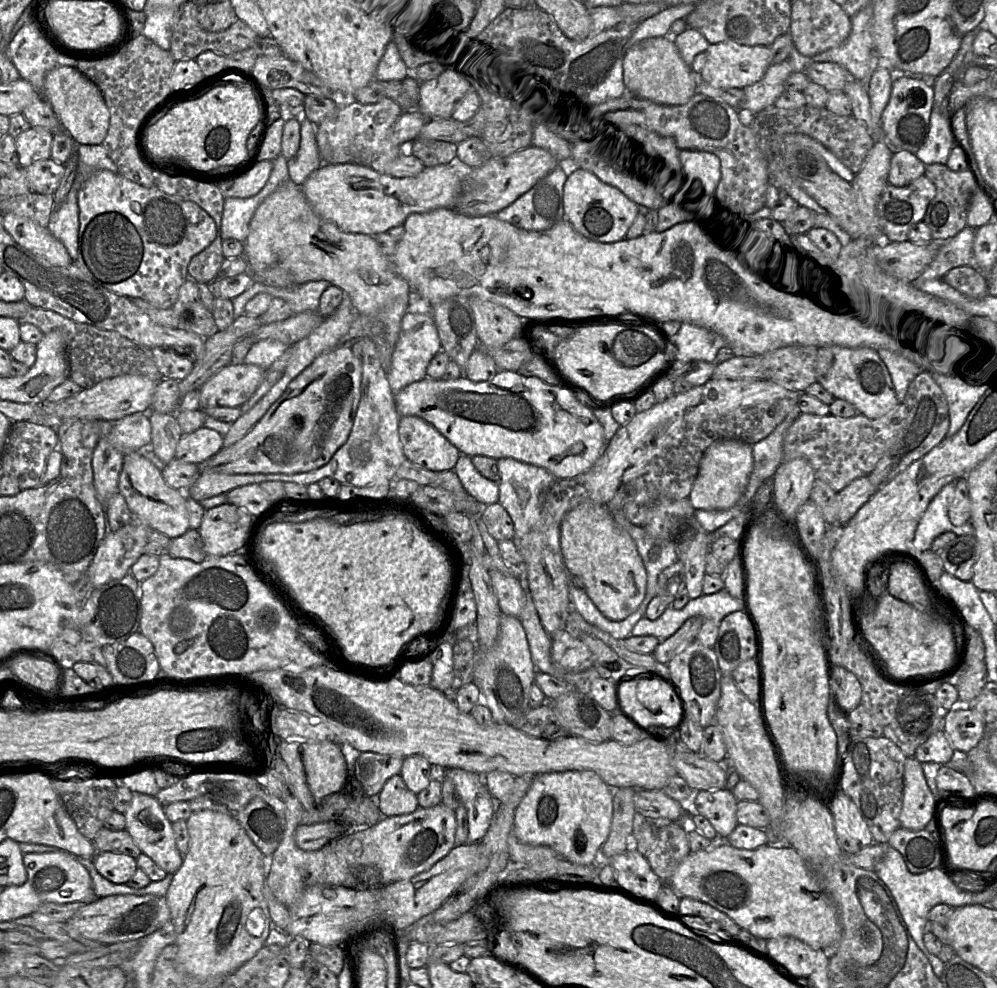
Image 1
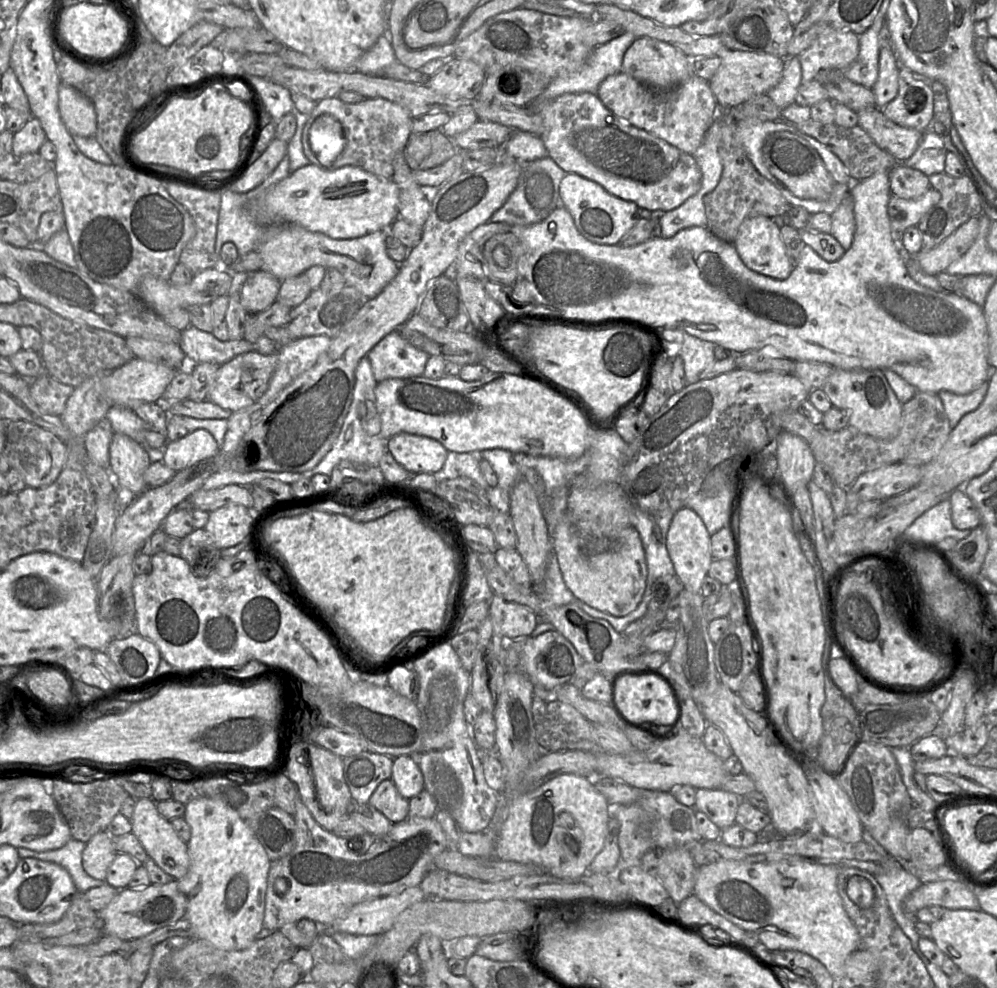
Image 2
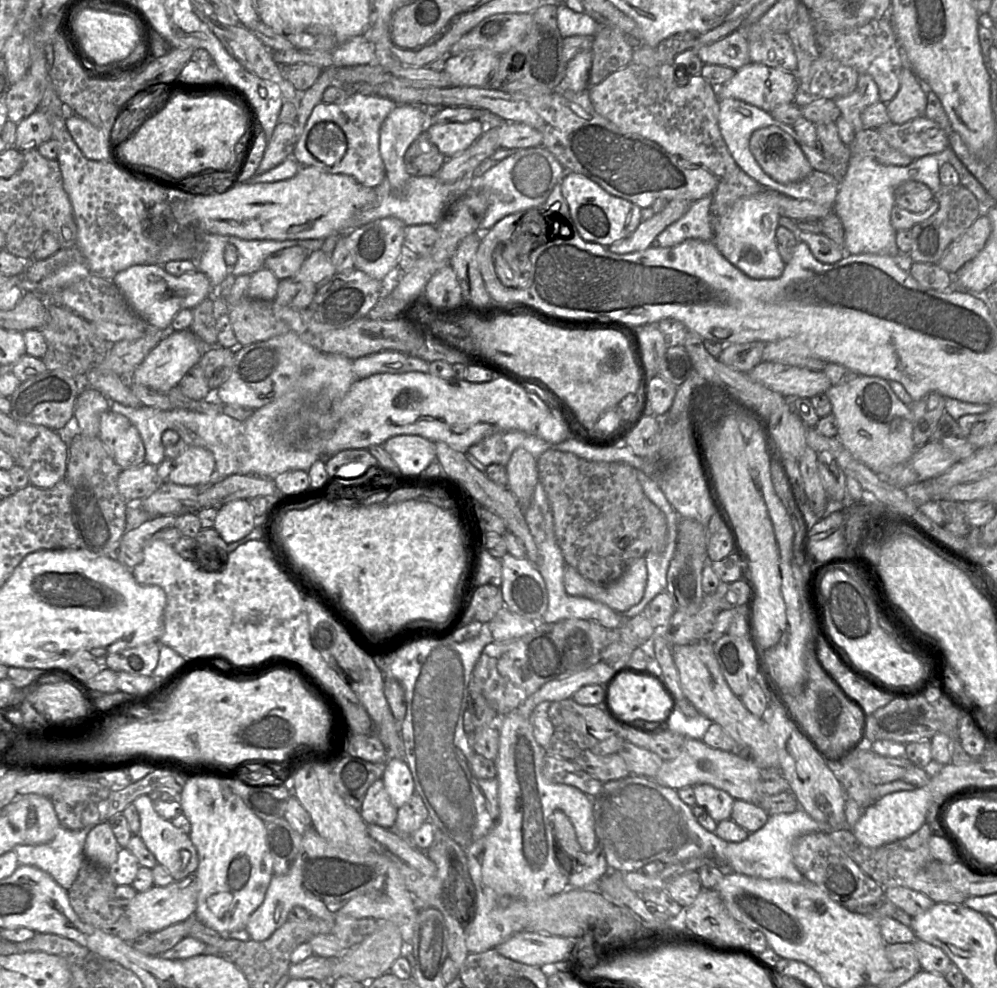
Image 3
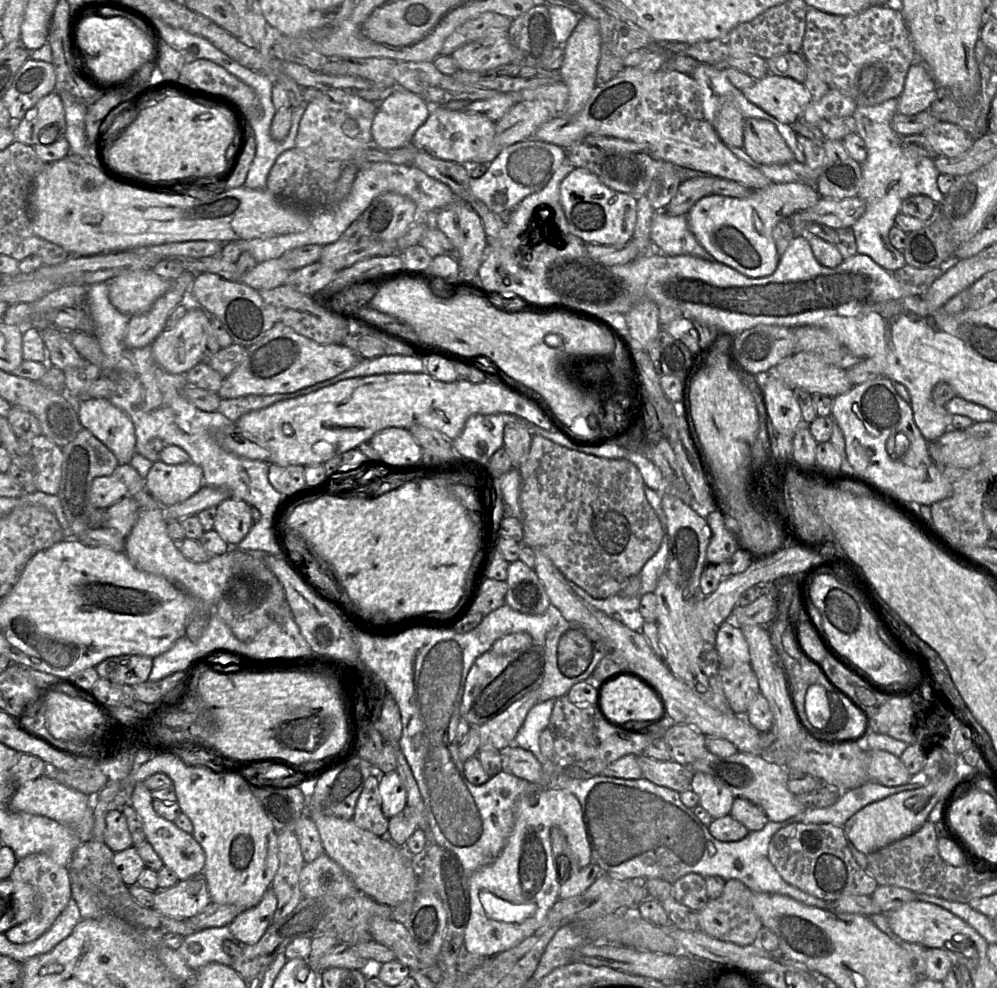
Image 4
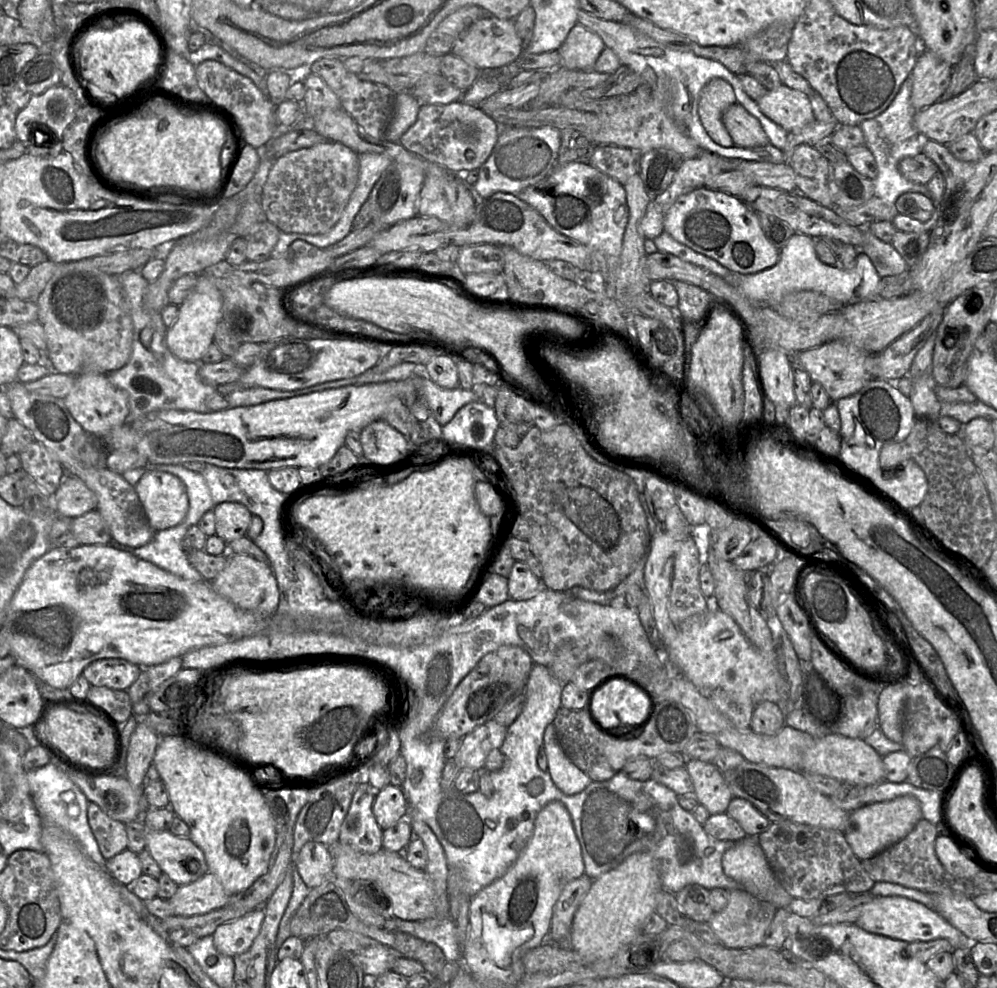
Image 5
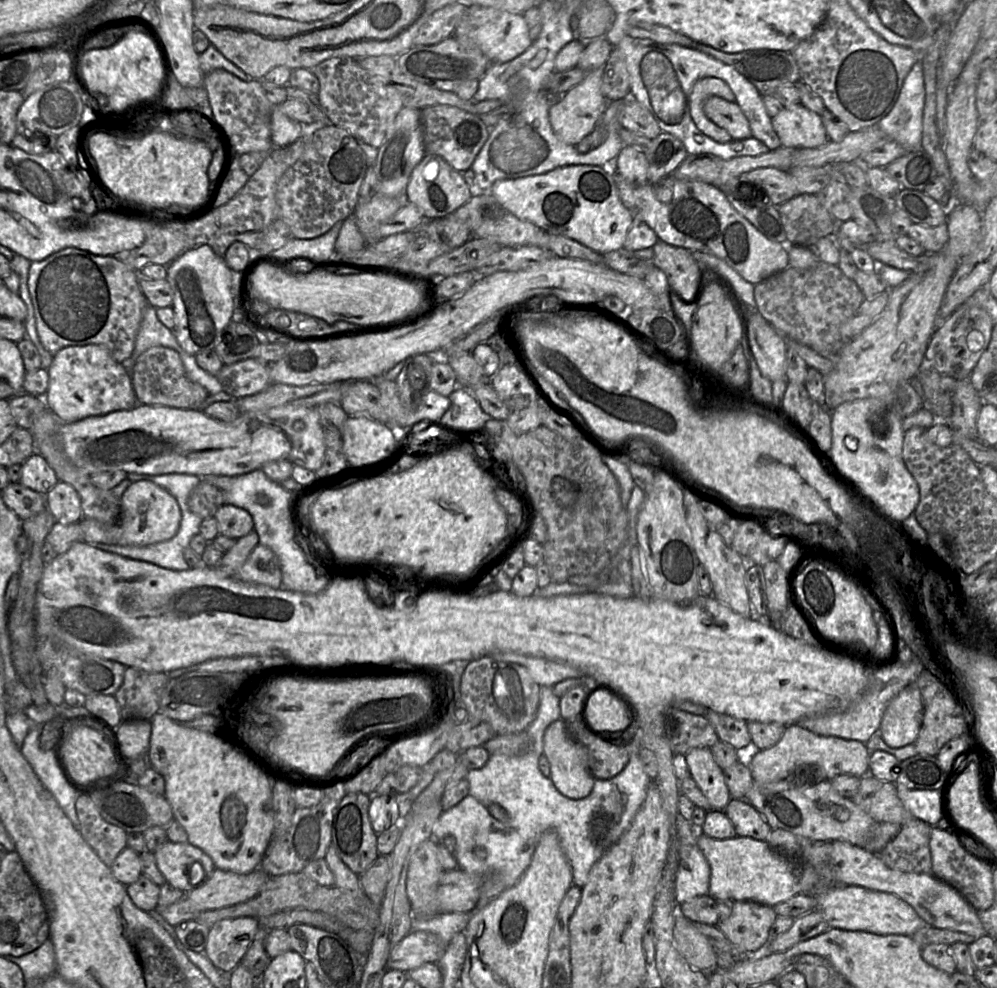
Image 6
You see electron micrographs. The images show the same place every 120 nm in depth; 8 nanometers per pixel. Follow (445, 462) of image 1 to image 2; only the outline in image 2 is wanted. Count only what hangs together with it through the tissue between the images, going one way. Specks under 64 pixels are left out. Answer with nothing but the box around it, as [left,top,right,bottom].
[388,432,449,474]

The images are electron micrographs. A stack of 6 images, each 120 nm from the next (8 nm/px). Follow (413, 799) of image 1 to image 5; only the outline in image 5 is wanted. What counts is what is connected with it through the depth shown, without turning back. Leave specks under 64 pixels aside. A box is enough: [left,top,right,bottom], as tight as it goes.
[338,780,383,854]

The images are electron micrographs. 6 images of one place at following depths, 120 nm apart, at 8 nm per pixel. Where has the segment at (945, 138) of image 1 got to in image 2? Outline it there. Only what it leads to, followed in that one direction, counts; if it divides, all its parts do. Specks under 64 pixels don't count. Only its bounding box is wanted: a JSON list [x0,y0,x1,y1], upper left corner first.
[900,128,946,177]

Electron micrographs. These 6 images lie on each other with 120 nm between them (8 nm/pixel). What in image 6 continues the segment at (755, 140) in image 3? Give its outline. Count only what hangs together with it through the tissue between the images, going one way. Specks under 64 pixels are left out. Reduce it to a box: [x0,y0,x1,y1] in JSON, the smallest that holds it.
[703,96,752,139]

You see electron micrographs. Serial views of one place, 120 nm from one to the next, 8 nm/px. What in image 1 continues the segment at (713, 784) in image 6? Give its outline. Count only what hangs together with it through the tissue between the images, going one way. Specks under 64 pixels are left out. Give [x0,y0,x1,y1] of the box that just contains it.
[691,788,738,838]

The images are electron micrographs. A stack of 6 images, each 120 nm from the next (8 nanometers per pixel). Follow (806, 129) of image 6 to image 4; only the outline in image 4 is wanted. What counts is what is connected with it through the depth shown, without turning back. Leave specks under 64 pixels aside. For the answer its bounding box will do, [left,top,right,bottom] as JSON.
[742,74,811,125]

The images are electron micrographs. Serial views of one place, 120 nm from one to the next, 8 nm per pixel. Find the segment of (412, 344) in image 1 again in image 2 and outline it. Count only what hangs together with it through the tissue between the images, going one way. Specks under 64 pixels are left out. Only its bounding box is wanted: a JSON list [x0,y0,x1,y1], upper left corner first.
[366,331,430,383]

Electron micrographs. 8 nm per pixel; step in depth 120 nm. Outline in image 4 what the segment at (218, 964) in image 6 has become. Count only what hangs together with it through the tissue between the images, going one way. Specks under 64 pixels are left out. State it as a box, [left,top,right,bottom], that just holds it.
[229,886,277,945]

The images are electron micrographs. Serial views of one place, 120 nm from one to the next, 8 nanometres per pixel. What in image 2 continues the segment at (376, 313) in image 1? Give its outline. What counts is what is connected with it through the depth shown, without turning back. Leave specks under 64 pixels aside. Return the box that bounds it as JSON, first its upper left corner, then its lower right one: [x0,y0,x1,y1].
[258,224,399,299]

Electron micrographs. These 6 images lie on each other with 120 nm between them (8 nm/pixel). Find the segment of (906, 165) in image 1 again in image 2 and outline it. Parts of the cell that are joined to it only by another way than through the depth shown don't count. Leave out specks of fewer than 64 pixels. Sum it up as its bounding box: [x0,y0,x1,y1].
[889,163,930,199]

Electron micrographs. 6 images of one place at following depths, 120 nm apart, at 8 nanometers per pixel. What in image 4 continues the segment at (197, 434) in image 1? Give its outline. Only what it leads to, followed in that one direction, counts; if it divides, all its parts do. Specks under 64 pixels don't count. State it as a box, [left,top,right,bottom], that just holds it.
[145,462,204,507]

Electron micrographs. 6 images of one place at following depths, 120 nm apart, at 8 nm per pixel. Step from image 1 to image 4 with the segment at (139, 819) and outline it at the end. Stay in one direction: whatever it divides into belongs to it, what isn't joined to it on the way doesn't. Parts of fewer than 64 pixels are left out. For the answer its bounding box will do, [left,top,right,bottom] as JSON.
[129,782,205,880]

